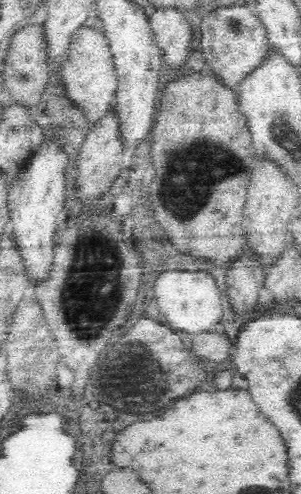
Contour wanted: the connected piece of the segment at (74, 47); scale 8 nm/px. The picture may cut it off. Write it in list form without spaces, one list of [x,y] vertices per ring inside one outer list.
[[[80,27],[72,34],[68,60],[62,68],[64,94],[80,108],[90,127],[106,117],[115,101],[119,80],[105,33],[94,27]]]

